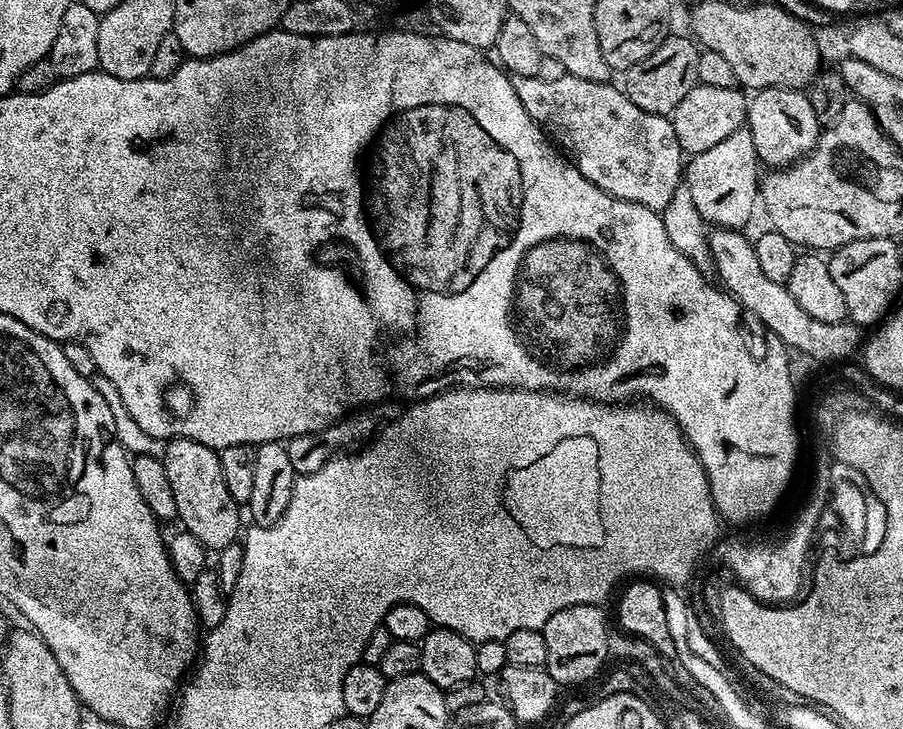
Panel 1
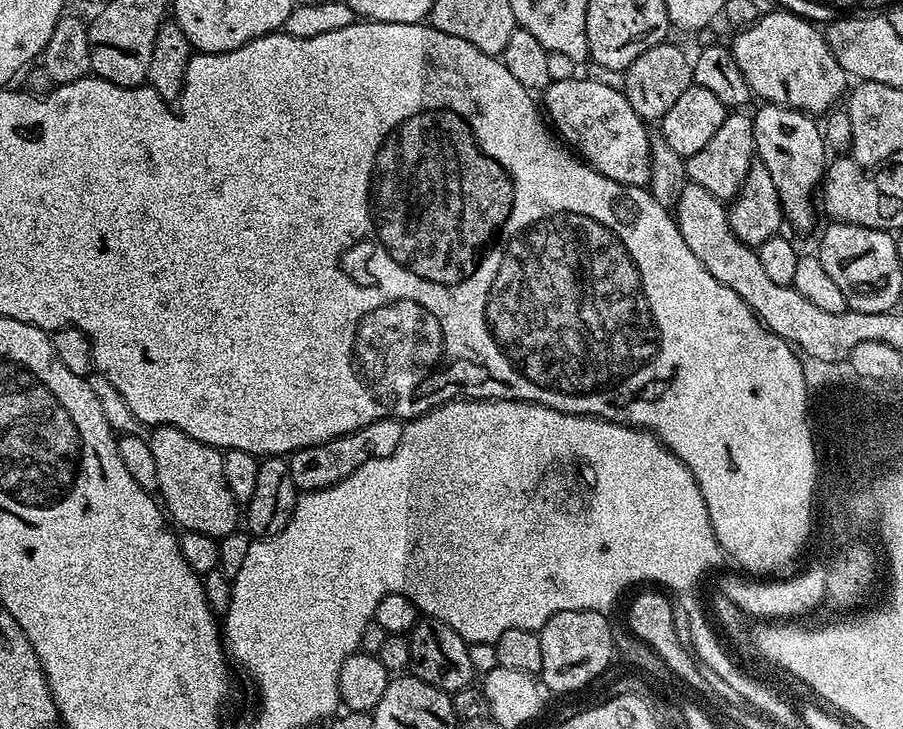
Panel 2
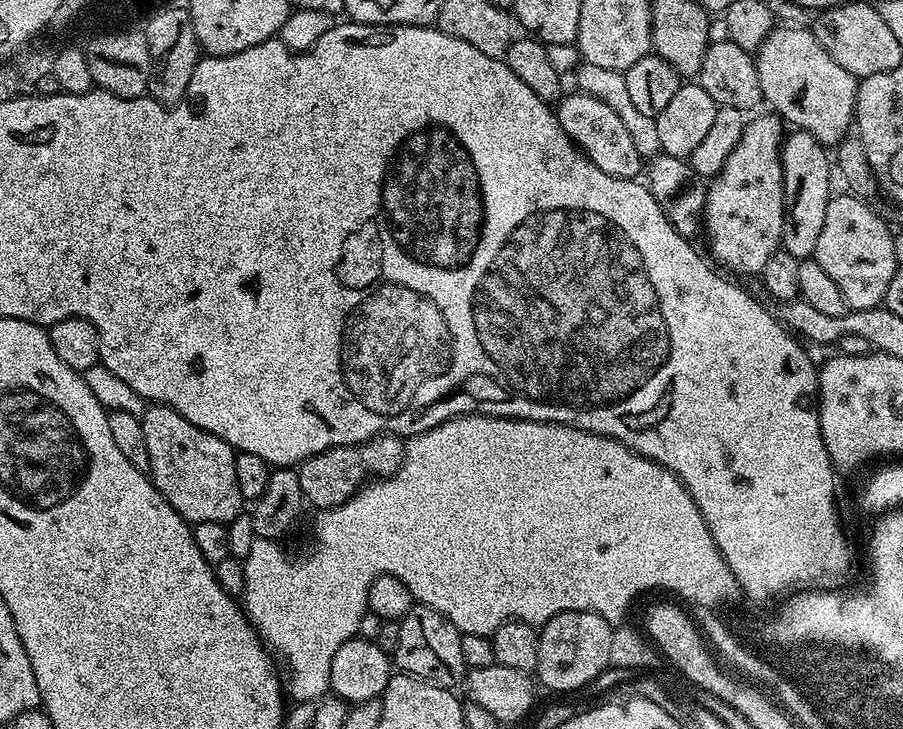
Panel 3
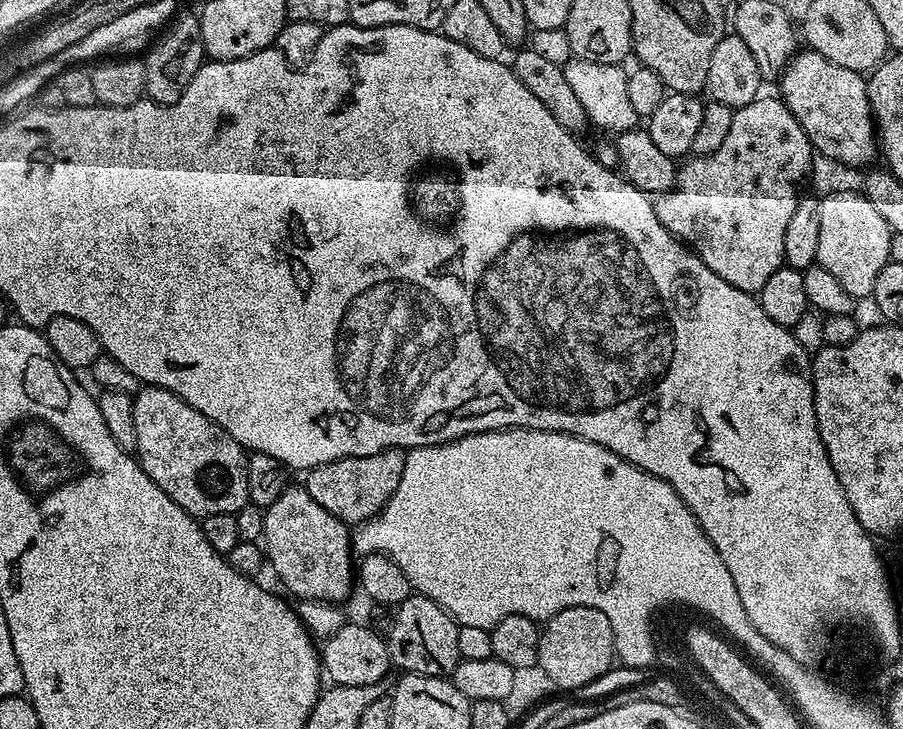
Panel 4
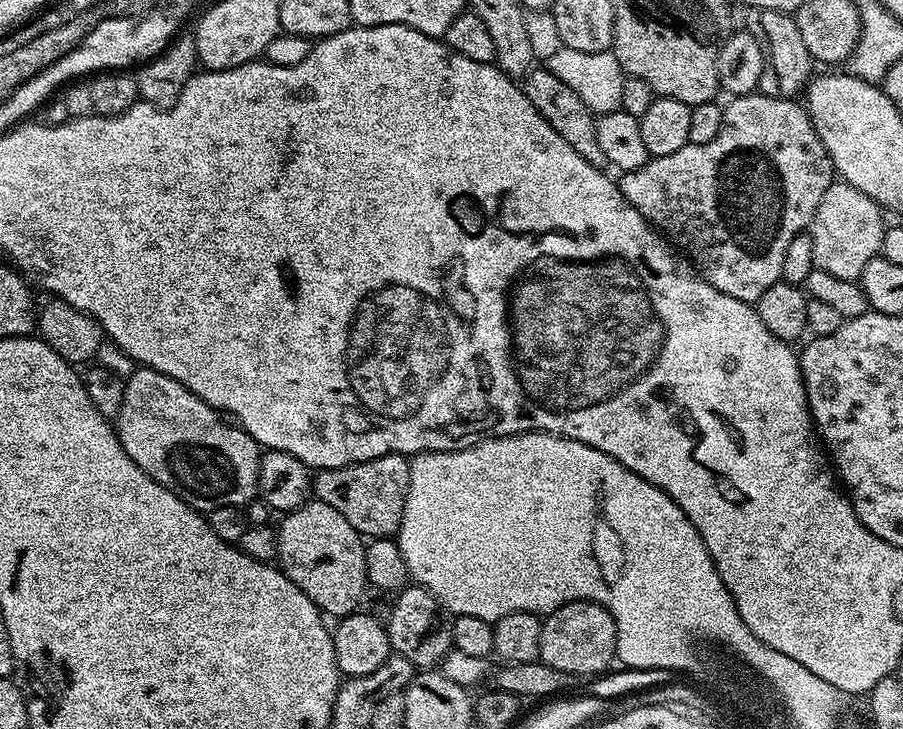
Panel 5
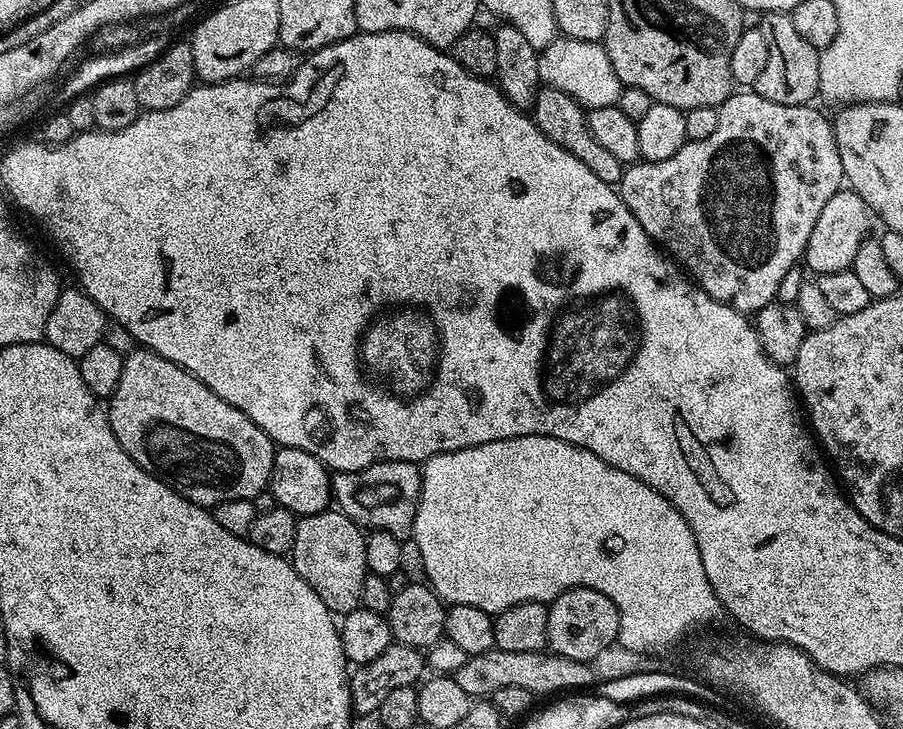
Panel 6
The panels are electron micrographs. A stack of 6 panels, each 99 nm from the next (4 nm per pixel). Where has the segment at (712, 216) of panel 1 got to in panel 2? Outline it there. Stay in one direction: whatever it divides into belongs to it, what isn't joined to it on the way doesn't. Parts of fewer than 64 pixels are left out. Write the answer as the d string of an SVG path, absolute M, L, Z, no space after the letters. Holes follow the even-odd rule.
M729 111L722 126L718 126L716 133L710 137L710 142L706 142L706 146L702 146L698 154L685 159L684 171L687 179L702 186L702 190L708 190L714 198L725 202L731 201L732 197L740 192L740 187L744 185L744 179L748 177L748 171L754 163L754 128L753 117L747 111Z

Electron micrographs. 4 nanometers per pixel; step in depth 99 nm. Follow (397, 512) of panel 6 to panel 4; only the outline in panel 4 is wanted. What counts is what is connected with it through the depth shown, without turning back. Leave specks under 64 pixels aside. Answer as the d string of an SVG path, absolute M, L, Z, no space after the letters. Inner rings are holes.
M387 448L378 454L342 458L334 462L326 462L317 468L307 469L302 486L322 506L322 510L330 510L334 518L343 520L349 526L359 526L384 511L386 502L398 490L398 482L402 482L405 453L399 448Z

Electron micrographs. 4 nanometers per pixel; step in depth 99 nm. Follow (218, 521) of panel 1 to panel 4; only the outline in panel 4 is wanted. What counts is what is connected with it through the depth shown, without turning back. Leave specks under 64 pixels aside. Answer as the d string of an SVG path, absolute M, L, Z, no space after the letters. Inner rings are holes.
M141 387L132 396L134 402L134 431L138 434L135 457L142 470L167 494L182 510L191 516L203 518L210 514L234 514L248 499L248 456L243 448L222 426L210 422L194 406L190 406L178 394L165 388Z

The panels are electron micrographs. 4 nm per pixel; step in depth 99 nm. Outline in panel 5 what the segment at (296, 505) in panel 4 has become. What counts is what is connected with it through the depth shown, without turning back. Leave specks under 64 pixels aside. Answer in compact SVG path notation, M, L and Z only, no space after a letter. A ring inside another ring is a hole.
M309 498L305 504L287 513L281 520L284 521L276 528L276 560L280 571L286 574L286 578L290 578L290 582L294 582L294 586L298 586L298 590L302 590L302 594L306 594L306 598L310 598L310 602L320 607L325 617L343 618L357 611L361 607L360 599L364 596L364 588L369 587L366 578L365 537L356 532L354 526L350 526L350 522L346 522L346 518L342 518L342 514L334 510L334 506L326 506L326 502L315 498Z

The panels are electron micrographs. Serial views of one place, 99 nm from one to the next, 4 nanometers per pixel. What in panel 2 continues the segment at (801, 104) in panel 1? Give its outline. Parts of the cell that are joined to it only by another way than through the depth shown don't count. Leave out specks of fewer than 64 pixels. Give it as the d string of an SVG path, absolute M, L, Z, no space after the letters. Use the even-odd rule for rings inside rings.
M767 102L760 107L752 116L757 159L770 172L787 225L806 232L814 226L814 192L817 193L827 173L830 160L827 141L811 115Z

